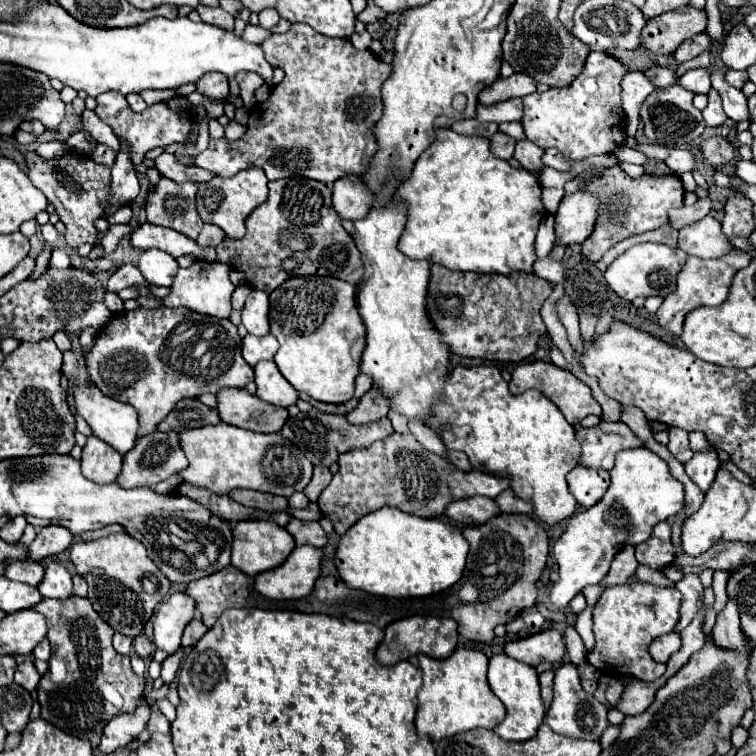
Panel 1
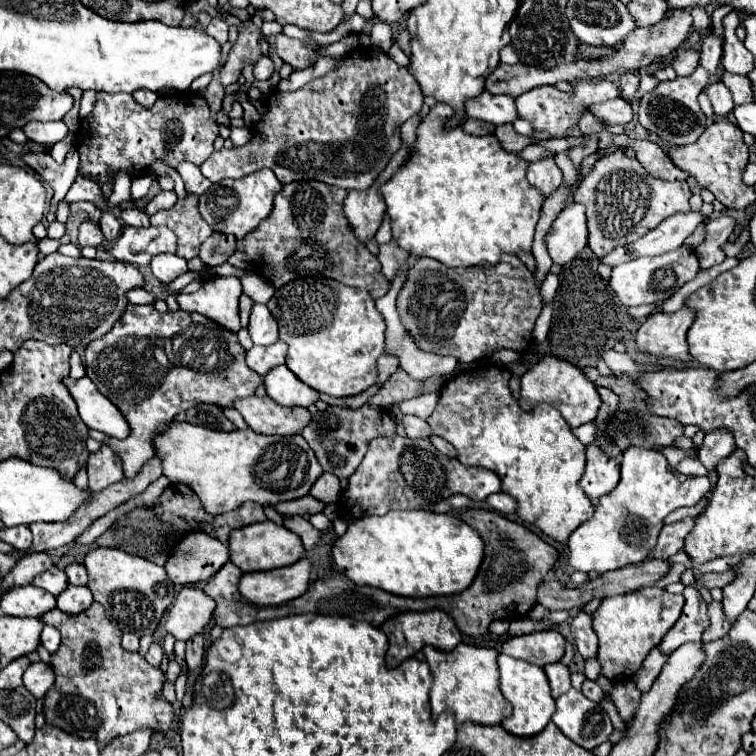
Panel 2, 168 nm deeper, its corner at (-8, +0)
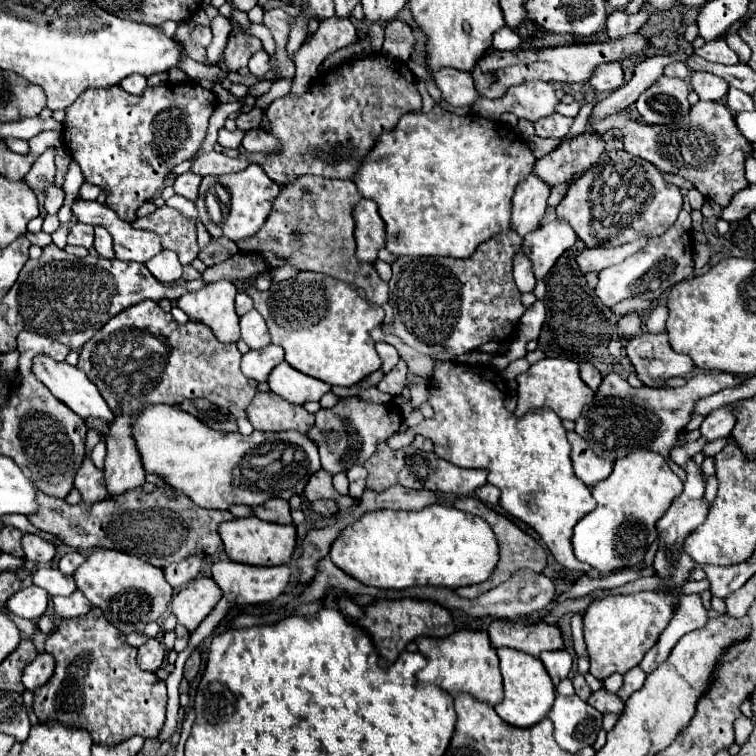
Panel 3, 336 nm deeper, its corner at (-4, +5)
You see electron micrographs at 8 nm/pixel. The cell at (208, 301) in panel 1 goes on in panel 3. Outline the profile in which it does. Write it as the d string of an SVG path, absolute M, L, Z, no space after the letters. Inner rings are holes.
M220 280L206 284L198 292L188 292L178 298L178 308L182 308L190 320L198 320L206 326L210 326L220 342L236 342L240 338L240 326L235 310L236 286L230 280Z

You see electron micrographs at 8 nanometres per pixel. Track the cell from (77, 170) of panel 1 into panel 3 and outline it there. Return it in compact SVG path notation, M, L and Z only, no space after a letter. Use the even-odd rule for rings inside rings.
M80 222L80 224L76 224L76 226L70 230L68 244L92 248L92 242L94 242L94 226L92 226L92 224L82 224L82 222Z

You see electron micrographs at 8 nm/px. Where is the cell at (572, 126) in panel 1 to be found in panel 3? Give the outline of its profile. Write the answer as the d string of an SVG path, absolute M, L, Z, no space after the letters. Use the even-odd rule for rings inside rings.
M532 80L518 84L514 88L508 88L506 94L498 100L480 98L472 110L488 120L500 120L504 112L512 112L518 118L526 118L530 122L536 122L540 118L546 118L554 114L556 106L560 104L554 86L550 82Z

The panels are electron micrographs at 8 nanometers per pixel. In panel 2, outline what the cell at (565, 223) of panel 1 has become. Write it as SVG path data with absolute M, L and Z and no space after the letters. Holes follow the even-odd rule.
M572 199L566 201L566 207L548 229L544 241L552 263L570 263L588 245L586 209L582 209L582 205L574 203Z

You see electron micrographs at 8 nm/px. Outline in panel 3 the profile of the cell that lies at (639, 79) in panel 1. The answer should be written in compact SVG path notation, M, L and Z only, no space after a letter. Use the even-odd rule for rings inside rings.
M610 62L610 64L600 64L594 72L594 76L590 78L590 84L604 92L612 92L616 88L620 88L624 84L624 72L622 72L622 66L618 62Z

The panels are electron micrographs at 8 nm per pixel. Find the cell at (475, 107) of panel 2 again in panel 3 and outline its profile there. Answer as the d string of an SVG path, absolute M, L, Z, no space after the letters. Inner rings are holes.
M442 68L436 74L430 72L430 76L442 90L444 100L452 106L472 106L482 98L480 92L474 88L472 76L466 72L458 72L454 68Z

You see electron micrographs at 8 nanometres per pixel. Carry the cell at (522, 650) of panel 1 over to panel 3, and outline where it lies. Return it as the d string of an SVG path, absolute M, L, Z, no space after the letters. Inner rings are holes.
M496 620L490 624L488 634L494 648L506 646L522 650L530 656L540 656L544 650L562 650L562 634L558 626L546 624L542 620L538 622Z

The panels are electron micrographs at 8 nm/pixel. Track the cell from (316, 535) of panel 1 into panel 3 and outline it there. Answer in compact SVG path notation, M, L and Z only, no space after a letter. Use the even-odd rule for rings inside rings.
M272 498L272 500L264 502L262 506L256 506L254 512L260 520L266 520L266 522L294 524L294 520L290 516L290 504L286 500L280 500L280 498Z

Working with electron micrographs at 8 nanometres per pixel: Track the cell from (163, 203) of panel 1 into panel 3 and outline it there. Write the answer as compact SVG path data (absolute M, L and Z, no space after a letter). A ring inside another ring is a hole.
M170 206L156 208L146 218L136 218L132 226L158 232L162 246L176 252L182 264L190 264L198 256L200 248L196 242L196 222Z

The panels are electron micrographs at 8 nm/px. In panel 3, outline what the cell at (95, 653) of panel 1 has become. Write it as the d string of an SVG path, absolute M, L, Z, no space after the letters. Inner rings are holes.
M92 608L86 616L78 616L78 618L68 618L68 620L60 620L60 624L56 626L56 630L52 634L48 634L46 638L46 652L54 656L56 660L56 670L54 670L54 676L42 686L42 688L36 688L34 690L34 712L38 716L40 722L48 722L48 720L58 720L66 726L72 726L72 728L82 728L82 730L88 730L92 734L92 740L94 744L118 744L134 734L140 734L142 738L156 738L166 722L166 702L168 702L168 696L166 696L166 682L160 680L154 672L146 672L142 670L138 664L136 664L136 650L132 646L126 644L126 638L122 632L118 632L102 614L100 608Z

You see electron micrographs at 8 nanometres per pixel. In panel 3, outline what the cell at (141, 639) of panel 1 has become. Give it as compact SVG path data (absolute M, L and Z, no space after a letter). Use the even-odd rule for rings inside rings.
M148 640L138 648L138 666L156 672L164 662L164 646L158 640Z

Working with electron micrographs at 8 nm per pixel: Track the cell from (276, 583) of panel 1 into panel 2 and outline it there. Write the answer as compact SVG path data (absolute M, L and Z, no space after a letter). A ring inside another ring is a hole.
M304 557L290 567L244 573L238 581L238 591L250 603L260 607L282 605L306 593L310 581L310 569L312 569L310 561Z

